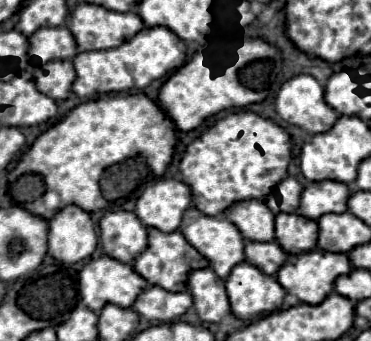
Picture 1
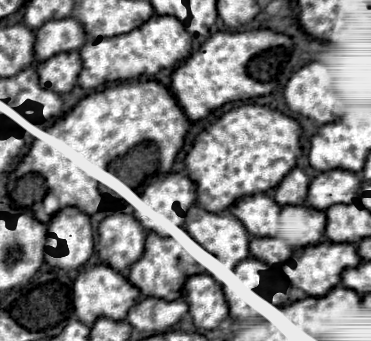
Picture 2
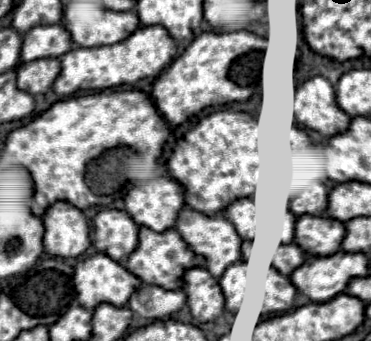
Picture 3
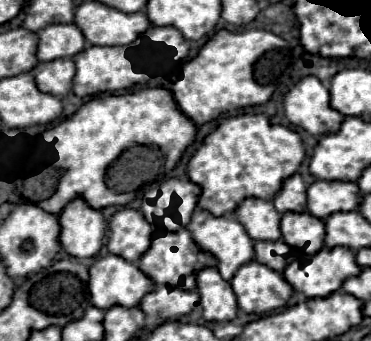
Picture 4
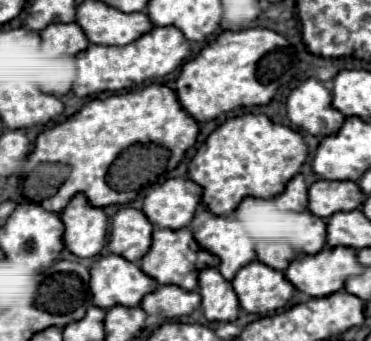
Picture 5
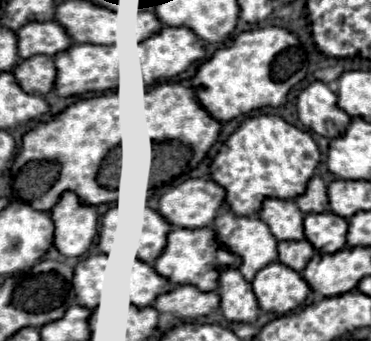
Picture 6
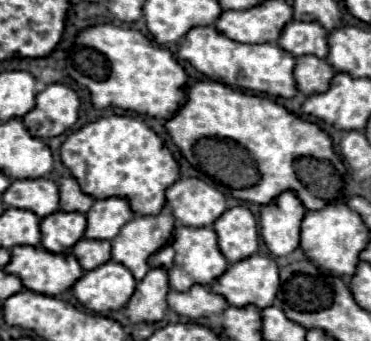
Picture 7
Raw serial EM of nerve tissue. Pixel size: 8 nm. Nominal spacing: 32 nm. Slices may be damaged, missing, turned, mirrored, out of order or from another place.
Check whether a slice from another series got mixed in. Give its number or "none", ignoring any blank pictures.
none

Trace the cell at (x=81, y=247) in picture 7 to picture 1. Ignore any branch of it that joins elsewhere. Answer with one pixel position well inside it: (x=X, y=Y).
(x=270, y=257)

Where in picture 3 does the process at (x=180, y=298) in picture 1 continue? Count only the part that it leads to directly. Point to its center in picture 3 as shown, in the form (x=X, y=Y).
(x=154, y=302)

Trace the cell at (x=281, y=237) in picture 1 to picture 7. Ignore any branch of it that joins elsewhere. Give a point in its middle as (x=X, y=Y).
(x=59, y=231)

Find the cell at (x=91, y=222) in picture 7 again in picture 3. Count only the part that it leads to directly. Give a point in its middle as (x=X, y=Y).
(x=250, y=220)

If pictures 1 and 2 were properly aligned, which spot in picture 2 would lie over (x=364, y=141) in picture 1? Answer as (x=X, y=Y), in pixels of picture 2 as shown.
(x=370, y=131)

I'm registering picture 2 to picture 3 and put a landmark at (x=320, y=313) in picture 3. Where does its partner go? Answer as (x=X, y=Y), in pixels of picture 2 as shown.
(x=319, y=305)

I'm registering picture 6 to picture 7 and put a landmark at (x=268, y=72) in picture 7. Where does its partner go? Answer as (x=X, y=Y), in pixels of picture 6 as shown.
(x=87, y=72)

